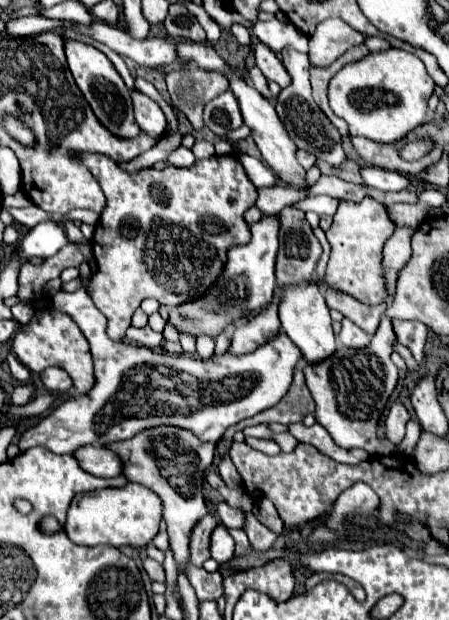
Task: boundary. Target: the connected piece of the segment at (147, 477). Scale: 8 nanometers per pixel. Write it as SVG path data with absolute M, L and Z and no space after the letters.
M155 427L135 435L123 443L107 445L113 449L121 461L125 461L125 477L133 483L141 483L155 491L163 501L163 519L167 521L169 549L173 551L175 561L183 567L189 583L193 585L197 599L219 599L223 595L223 577L221 573L207 573L203 567L195 567L189 561L189 537L195 523L207 515L207 505L203 497L203 477L207 467L213 463L215 445L203 443L193 433L177 427Z

